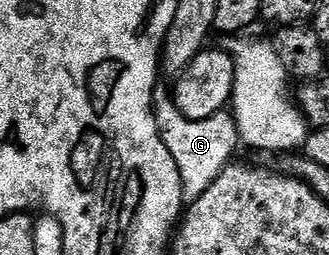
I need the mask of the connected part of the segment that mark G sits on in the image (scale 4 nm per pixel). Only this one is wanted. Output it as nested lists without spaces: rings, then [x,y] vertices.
[[[159,80],[153,88],[153,117],[156,118],[156,130],[177,164],[183,197],[193,202],[204,190],[208,190],[212,182],[235,157],[233,154],[240,146],[238,127],[235,125],[233,115],[224,110],[216,115],[210,115],[208,119],[184,118],[175,105],[171,87],[165,84],[165,81]]]

